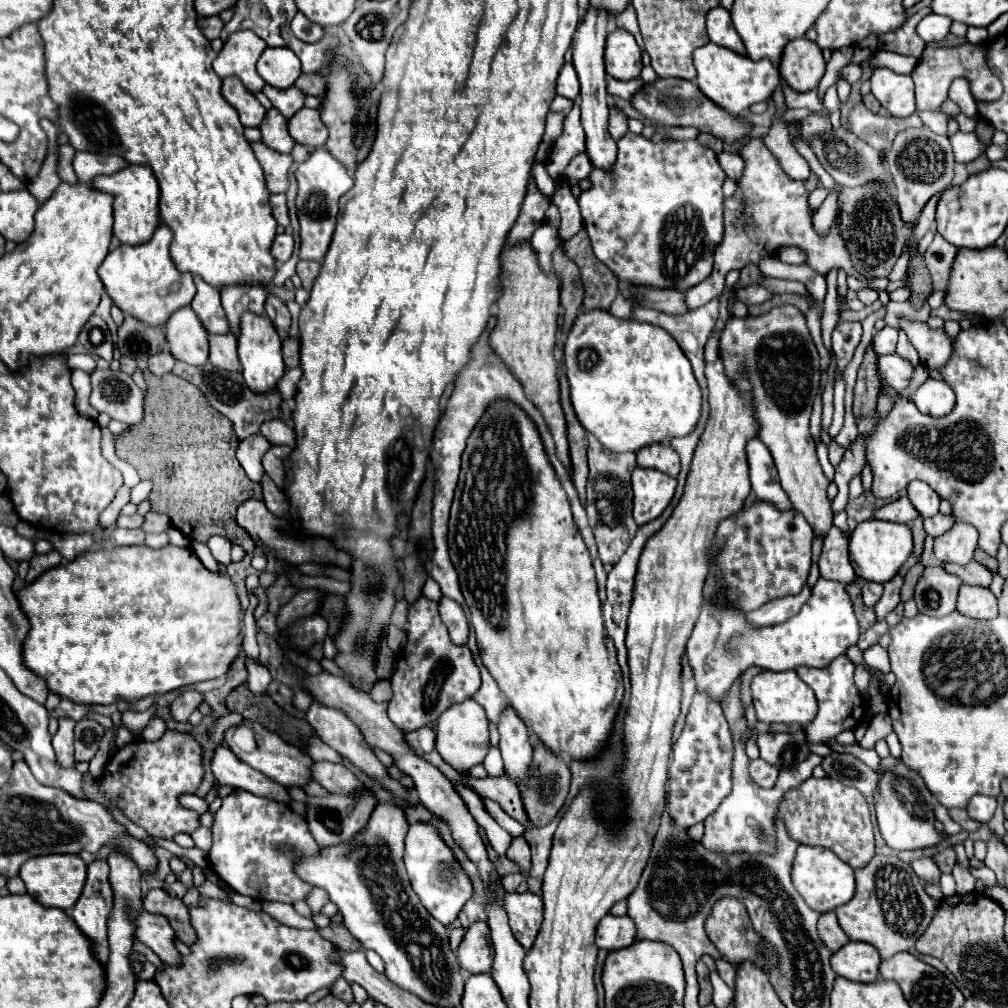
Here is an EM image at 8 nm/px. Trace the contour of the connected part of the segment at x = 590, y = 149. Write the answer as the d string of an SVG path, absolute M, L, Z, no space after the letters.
M591 8L585 12L583 22L577 28L575 44L573 44L573 66L579 74L581 82L581 122L585 128L585 142L587 142L587 154L595 168L611 168L615 164L617 156L617 142L609 136L607 120L609 120L609 100L605 90L605 36L607 36L607 16L599 16L599 12L591 12Z

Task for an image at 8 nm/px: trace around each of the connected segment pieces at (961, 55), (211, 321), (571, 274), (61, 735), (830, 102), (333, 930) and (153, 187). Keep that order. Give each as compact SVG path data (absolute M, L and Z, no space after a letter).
M961 44L955 48L931 48L927 46L911 72L911 78L915 82L915 96L917 96L917 110L935 110L947 100L947 90L955 78L969 80L971 94L977 102L995 102L1003 94L1003 86L997 80L997 76L989 70L985 60L985 48L983 44Z
M195 276L193 280L195 280L195 286L197 286L197 294L191 302L191 308L197 312L203 326L207 328L207 332L209 334L227 334L227 332L231 332L229 320L227 320L225 310L221 306L219 288L213 288L211 284L203 282L199 276Z
M563 246L553 252L553 268L561 278L561 306L565 312L565 330L569 330L583 304L583 282L579 268L565 256Z
M59 718L59 730L53 736L53 748L57 754L59 764L63 764L63 768L73 766L73 728L75 728L75 720L71 718Z
M836 85L831 86L825 93L823 104L828 111L830 111L830 120L833 130L841 127L841 111L840 100L838 97Z
M343 923L330 924L325 928L319 928L318 933L342 950L361 947L361 943L350 934Z
M133 164L113 172L111 176L95 176L91 188L113 196L113 236L119 238L121 244L135 246L147 242L153 236L155 228L159 226L159 184L149 166Z

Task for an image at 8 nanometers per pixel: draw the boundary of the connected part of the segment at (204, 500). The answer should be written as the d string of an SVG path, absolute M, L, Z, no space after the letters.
M145 370L145 382L147 394L143 420L133 426L135 434L127 432L115 438L115 452L121 460L129 462L139 472L141 480L153 482L153 490L149 494L151 512L167 514L173 528L181 530L189 540L207 542L211 536L219 534L243 546L243 550L251 554L255 550L255 542L251 540L251 536L247 536L247 532L243 532L243 528L237 526L235 512L239 504L243 504L243 500L261 498L261 486L257 482L251 482L235 460L237 436L231 428L231 422L225 416L219 416L219 412L215 412L211 404L207 404L207 398L203 396L203 392L199 392L199 388L171 372L165 376L155 376Z

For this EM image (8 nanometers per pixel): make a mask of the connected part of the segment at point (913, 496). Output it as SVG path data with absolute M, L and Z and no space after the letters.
M915 480L907 486L907 496L913 504L913 508L923 516L923 518L929 518L929 516L935 516L939 512L939 502L941 498L937 496L937 492L921 482L921 480Z

